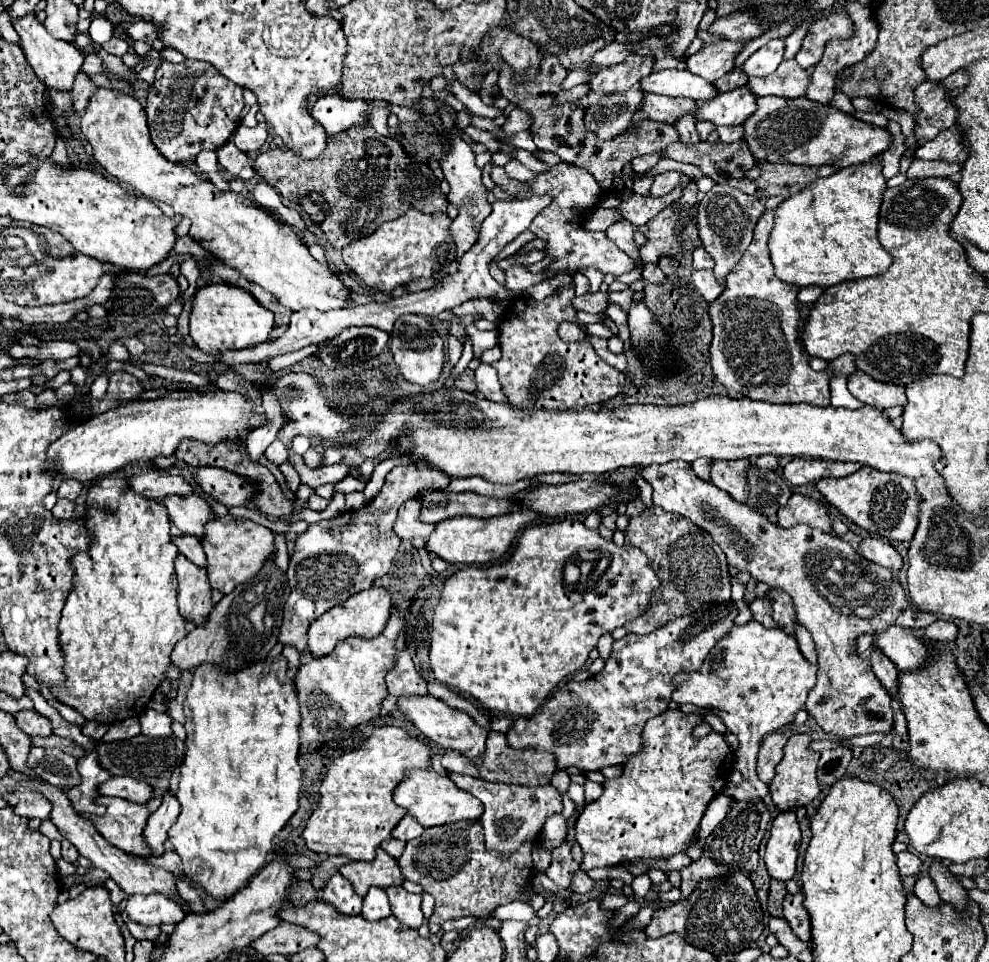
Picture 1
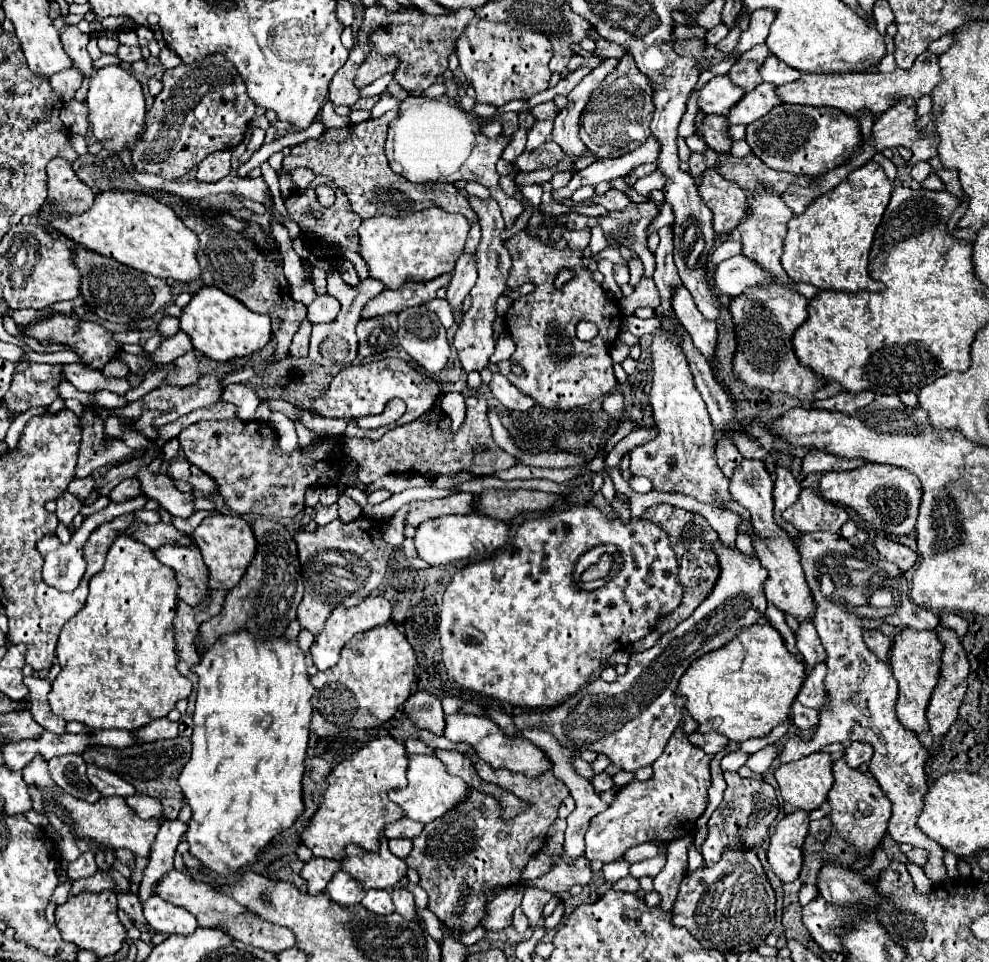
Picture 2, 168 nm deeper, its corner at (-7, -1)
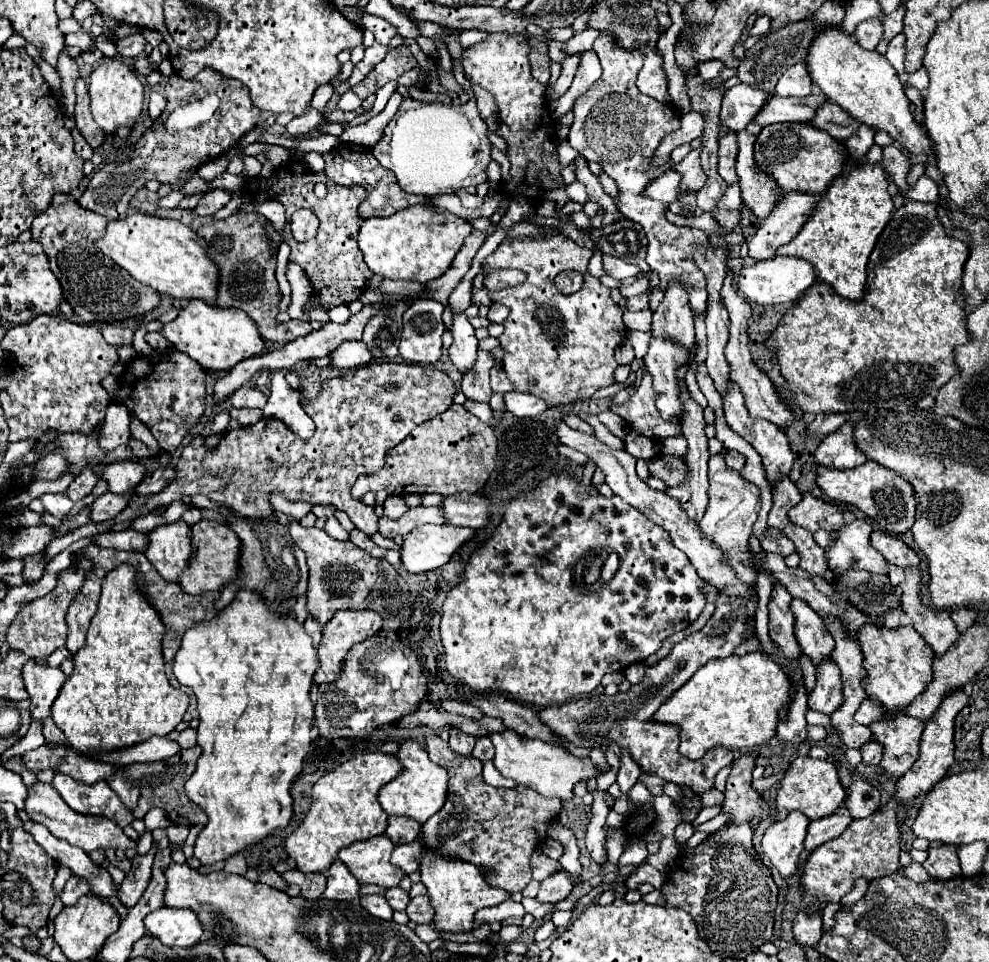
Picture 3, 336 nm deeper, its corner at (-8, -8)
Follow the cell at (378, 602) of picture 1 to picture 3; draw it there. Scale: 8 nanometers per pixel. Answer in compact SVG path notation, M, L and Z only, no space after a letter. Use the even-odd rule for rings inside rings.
M361 609L361 611L337 611L331 621L327 621L327 625L323 627L323 639L319 645L319 669L315 671L315 683L333 683L339 679L341 673L341 665L345 655L349 653L351 645L363 639L373 637L375 633L379 633L383 627L383 617L377 611L371 609Z

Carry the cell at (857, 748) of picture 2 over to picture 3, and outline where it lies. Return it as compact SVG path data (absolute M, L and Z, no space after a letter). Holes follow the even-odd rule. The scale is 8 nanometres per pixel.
M877 741L865 743L859 751L863 755L863 765L879 765L881 755L883 755L883 747Z

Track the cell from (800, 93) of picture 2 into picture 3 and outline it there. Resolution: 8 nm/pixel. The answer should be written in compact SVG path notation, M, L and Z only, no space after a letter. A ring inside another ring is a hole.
M831 101L823 103L823 107L819 107L819 111L815 111L815 119L811 123L815 127L827 131L831 137L835 137L839 141L847 141L861 127L861 123L855 123L855 119L851 119L851 115L847 115L847 111L843 111L843 107L839 107L837 103L831 103Z

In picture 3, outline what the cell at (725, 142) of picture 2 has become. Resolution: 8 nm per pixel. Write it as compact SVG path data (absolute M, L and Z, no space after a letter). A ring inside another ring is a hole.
M729 131L719 141L719 175L727 181L727 185L731 185L733 181L737 181L737 173L735 173L735 151L737 151L735 133Z

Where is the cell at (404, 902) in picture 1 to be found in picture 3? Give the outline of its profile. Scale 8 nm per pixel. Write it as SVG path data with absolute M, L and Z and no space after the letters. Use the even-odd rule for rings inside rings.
M393 887L385 893L389 905L393 907L393 911L405 911L407 909L407 903L409 903L409 895L401 889L401 887Z

